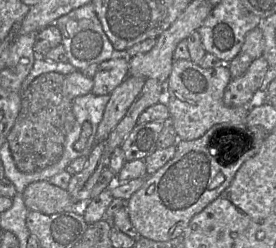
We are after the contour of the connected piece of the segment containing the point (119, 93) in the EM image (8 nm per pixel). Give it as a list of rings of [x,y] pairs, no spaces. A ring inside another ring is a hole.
[[[129,75],[112,91],[103,118],[98,125],[96,143],[106,141],[111,131],[122,120],[129,107],[140,94],[144,83],[145,78]]]

